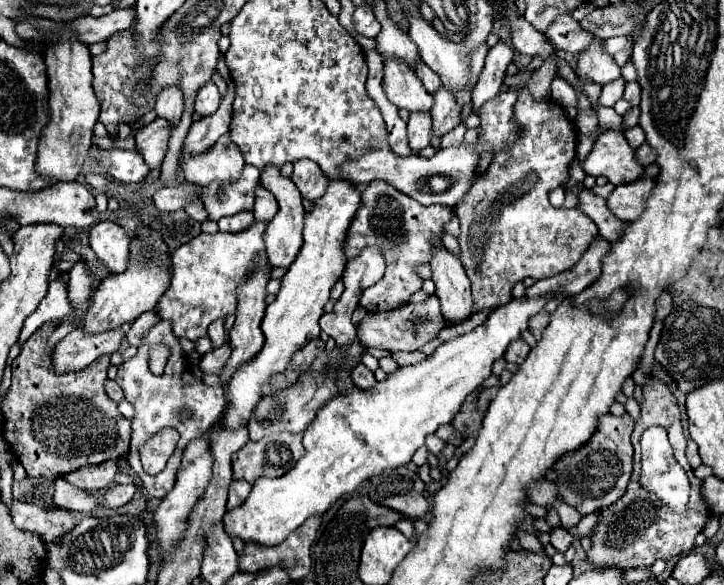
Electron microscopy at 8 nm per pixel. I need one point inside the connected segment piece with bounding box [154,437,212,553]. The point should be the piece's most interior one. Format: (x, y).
(170, 517)

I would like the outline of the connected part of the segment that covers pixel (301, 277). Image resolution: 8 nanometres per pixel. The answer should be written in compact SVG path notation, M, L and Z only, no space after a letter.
M328 179L326 193L312 203L312 211L304 213L304 245L296 261L292 263L292 267L282 277L280 293L276 295L276 301L266 307L266 313L262 319L262 331L264 331L266 343L258 353L258 357L254 357L250 363L240 367L238 375L230 379L230 385L226 389L228 405L222 415L222 423L226 427L236 429L240 425L246 425L252 409L262 397L260 387L274 373L280 373L288 367L294 351L298 351L310 339L316 339L320 335L318 319L322 317L324 305L330 299L330 289L344 273L346 229L350 227L360 207L360 201L362 201L362 195L354 183L350 183L348 179Z

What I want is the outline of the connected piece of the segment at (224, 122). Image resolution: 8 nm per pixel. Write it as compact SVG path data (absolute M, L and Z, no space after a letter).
M234 83L228 85L228 91L226 91L226 97L222 99L218 111L214 115L208 115L200 121L194 121L190 131L188 131L188 137L184 141L184 151L182 151L182 157L184 155L190 155L190 153L202 153L206 149L210 149L218 137L222 137L224 133L228 133L228 127L230 127L230 119L232 119L232 101L234 101Z

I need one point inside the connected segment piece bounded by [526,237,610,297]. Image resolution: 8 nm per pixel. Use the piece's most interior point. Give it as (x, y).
(587, 270)

